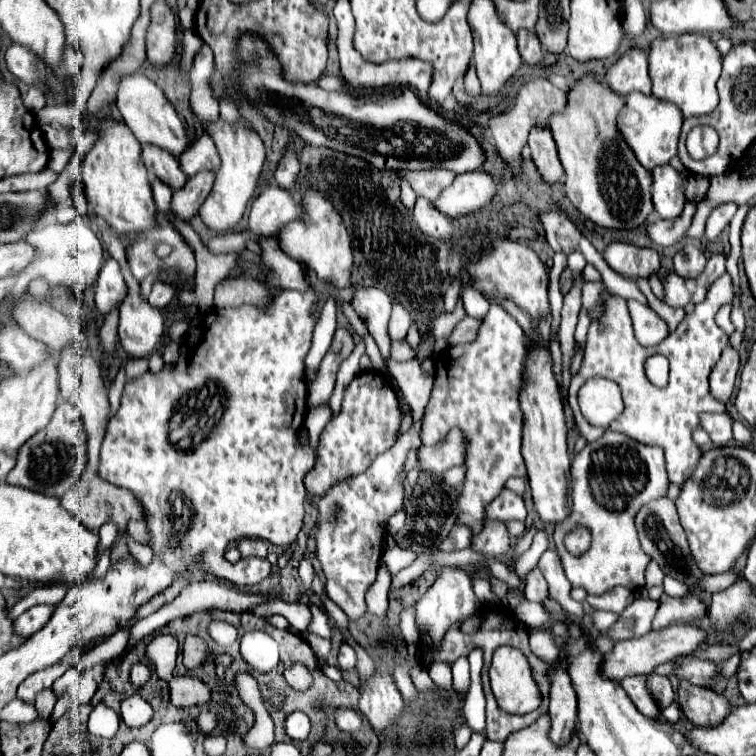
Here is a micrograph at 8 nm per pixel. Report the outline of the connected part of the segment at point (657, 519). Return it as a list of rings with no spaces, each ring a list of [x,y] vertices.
[[[661,498],[661,500],[653,500],[653,502],[645,504],[635,518],[635,526],[637,526],[643,550],[661,566],[663,574],[683,582],[689,588],[689,592],[693,592],[693,594],[701,592],[701,582],[703,582],[705,574],[697,568],[697,562],[693,562],[693,556],[689,554],[687,536],[679,524],[675,504],[669,498]]]

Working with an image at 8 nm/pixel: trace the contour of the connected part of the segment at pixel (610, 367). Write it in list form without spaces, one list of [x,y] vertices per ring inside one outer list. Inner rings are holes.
[[[723,274],[719,280],[715,280],[711,284],[705,300],[699,302],[695,306],[695,310],[683,318],[683,322],[677,326],[677,330],[671,332],[667,340],[663,340],[661,344],[651,346],[651,348],[645,348],[637,342],[637,338],[633,334],[633,322],[629,318],[627,302],[623,298],[613,296],[605,304],[607,310],[605,310],[605,316],[601,318],[601,322],[589,326],[587,346],[583,352],[583,364],[581,364],[581,370],[571,380],[571,408],[575,414],[579,434],[587,440],[587,444],[601,438],[601,434],[605,430],[585,424],[585,418],[577,404],[577,392],[587,378],[605,376],[619,384],[623,402],[625,402],[623,414],[617,420],[613,420],[609,428],[613,432],[623,432],[629,438],[639,440],[643,444],[661,446],[665,450],[669,480],[677,486],[685,484],[685,478],[689,478],[689,474],[693,474],[693,470],[697,468],[697,462],[701,460],[701,454],[703,454],[701,448],[691,438],[693,430],[699,428],[699,414],[725,412],[725,406],[711,398],[707,378],[709,378],[709,372],[715,366],[715,362],[721,358],[721,352],[727,346],[727,338],[729,338],[715,324],[715,314],[717,314],[719,306],[729,304],[731,298],[733,298],[731,278],[729,278],[729,274]],[[655,352],[667,356],[671,362],[667,388],[657,388],[657,386],[649,384],[649,380],[645,376],[645,368],[643,368],[645,360]]]

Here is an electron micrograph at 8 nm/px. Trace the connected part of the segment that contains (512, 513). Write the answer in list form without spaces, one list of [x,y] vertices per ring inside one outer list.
[[[503,490],[487,508],[485,522],[489,520],[520,520],[527,517],[527,509],[523,497],[511,490]]]

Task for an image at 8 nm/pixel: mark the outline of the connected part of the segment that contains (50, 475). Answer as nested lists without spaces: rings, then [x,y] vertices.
[[[65,400],[61,402],[61,406],[57,406],[49,426],[37,432],[33,438],[29,438],[25,446],[21,446],[17,454],[17,464],[7,474],[7,482],[47,496],[61,498],[85,472],[85,462],[87,462],[85,444],[87,444],[85,426],[75,426],[75,406]]]

